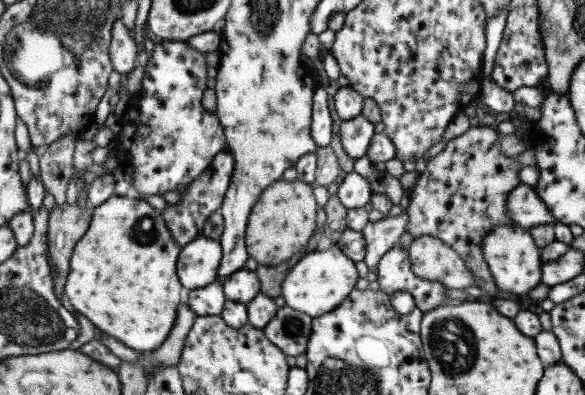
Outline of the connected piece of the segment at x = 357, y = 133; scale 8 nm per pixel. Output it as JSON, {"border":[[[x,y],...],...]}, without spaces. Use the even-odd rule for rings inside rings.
{"border":[[[362,114],[353,120],[344,121],[340,128],[342,146],[354,160],[363,158],[368,153],[375,135],[374,122]]]}

